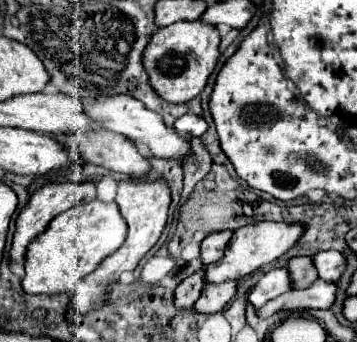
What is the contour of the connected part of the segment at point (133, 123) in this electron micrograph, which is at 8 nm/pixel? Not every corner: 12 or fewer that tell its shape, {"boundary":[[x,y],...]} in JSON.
{"boundary":[[96,97],[96,125],[182,161],[190,143],[134,97]]}

